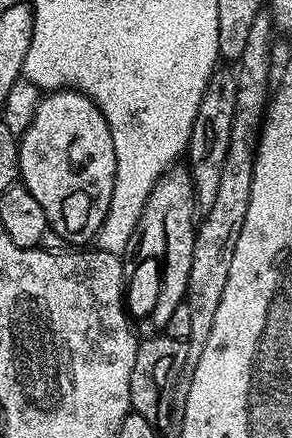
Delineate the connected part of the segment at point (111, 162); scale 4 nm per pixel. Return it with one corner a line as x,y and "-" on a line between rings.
63,89
61,91
52,91
43,94
38,101
38,108
32,117
32,125
28,125
28,129
18,140
18,148
20,149
20,183
28,189
28,193
32,193
32,197
36,197
36,201
40,201
40,209
44,209
44,217
48,224
49,230
54,231
62,239
74,243
70,245
86,245
86,243
95,238
100,229
100,225
104,225
104,217
110,208
112,201
112,193
114,192
114,174
116,173
116,149
112,145
112,133
108,129
108,121
104,117
104,113
90,100
87,95
73,89

